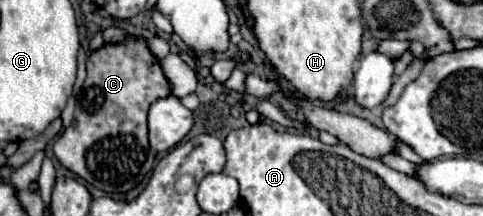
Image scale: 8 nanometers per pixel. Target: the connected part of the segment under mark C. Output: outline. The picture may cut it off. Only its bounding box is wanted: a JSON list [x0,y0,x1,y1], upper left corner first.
[54,35,170,195]

